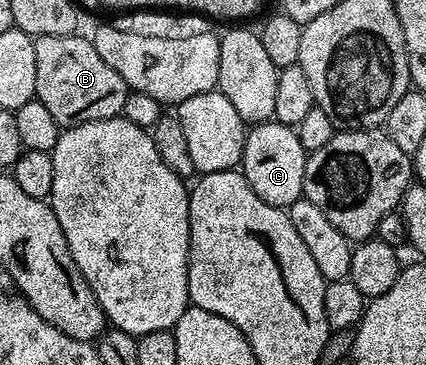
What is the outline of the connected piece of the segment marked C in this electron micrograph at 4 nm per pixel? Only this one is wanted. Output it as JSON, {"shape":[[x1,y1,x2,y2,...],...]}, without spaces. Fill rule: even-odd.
{"shape":[[274,121,256,123,247,131,247,139,243,143,241,173,249,181,253,193,261,197,261,201,287,209,303,198,308,154,301,145,296,128]]}

